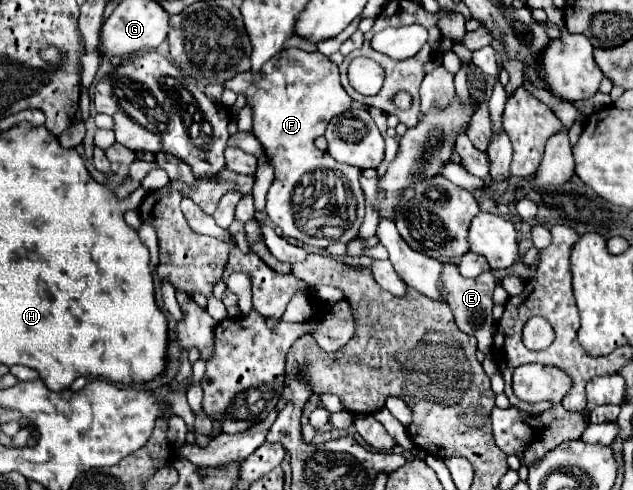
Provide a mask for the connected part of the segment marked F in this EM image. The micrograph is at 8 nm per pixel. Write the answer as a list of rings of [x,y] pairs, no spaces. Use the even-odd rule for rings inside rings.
[[[288,48],[280,54],[272,56],[256,76],[252,72],[240,72],[234,78],[226,80],[224,88],[234,90],[236,94],[242,92],[254,110],[254,126],[256,138],[262,142],[266,156],[274,164],[274,182],[266,196],[266,214],[282,230],[286,238],[302,240],[304,244],[326,248],[332,242],[350,242],[358,236],[358,228],[364,220],[364,194],[360,188],[360,168],[336,162],[326,152],[320,152],[314,146],[314,138],[324,134],[328,122],[344,110],[350,110],[354,100],[340,84],[338,66],[320,52],[304,52],[300,48]]]

